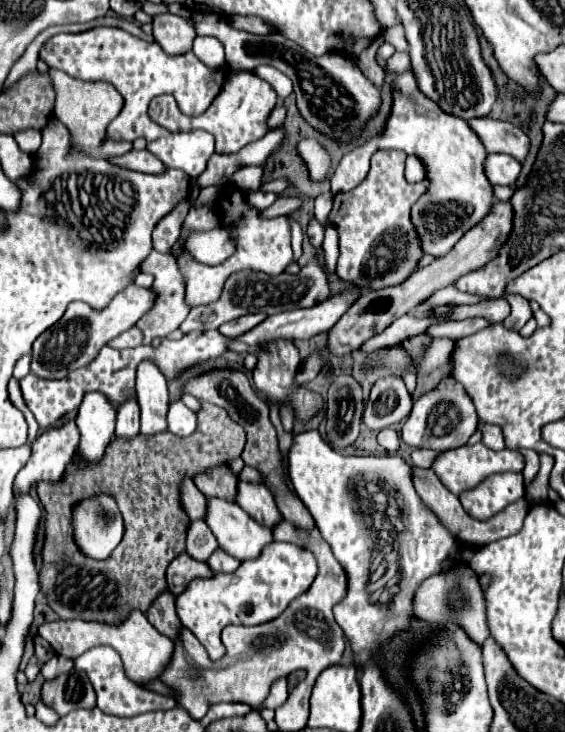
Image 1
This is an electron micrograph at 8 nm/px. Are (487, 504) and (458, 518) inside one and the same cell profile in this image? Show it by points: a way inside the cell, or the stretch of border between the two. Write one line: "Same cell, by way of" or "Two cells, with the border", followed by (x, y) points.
Two cells, with the border (459, 496), (460, 503), (464, 506), (466, 513), (480, 521), (487, 521), (490, 517), (496, 516), (500, 511), (503, 511), (508, 505), (525, 498)

